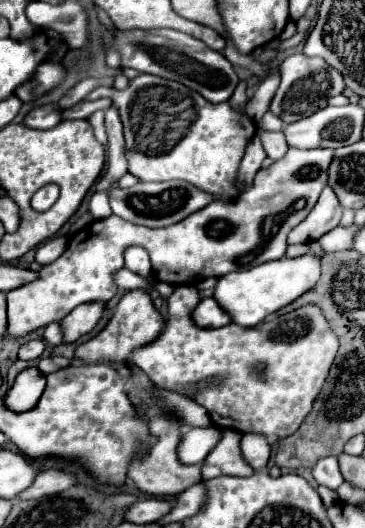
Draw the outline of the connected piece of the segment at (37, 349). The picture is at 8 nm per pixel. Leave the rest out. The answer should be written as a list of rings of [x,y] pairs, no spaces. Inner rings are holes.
[[[30,340],[30,342],[26,342],[20,348],[18,358],[20,360],[34,360],[34,358],[38,358],[44,352],[44,348],[46,348],[46,342],[44,340]]]

